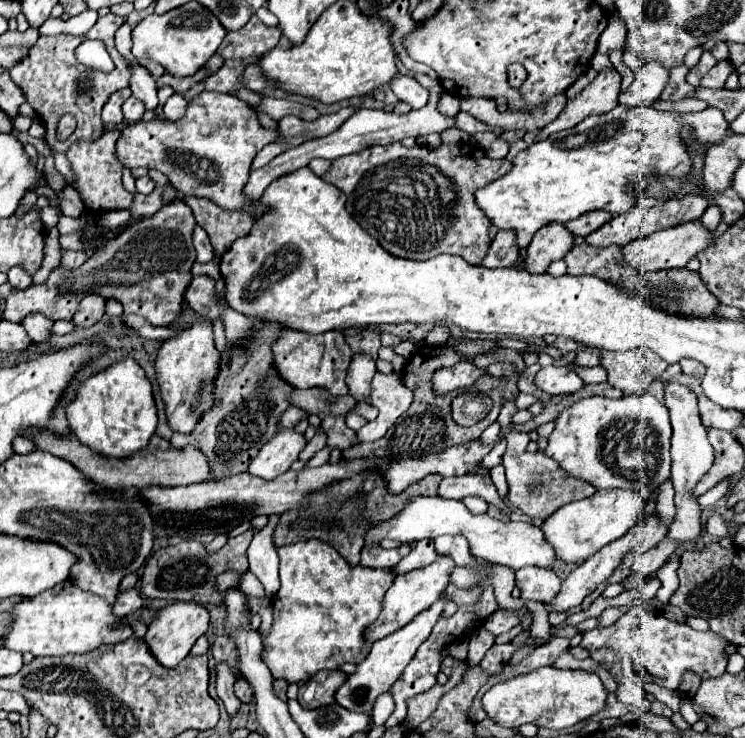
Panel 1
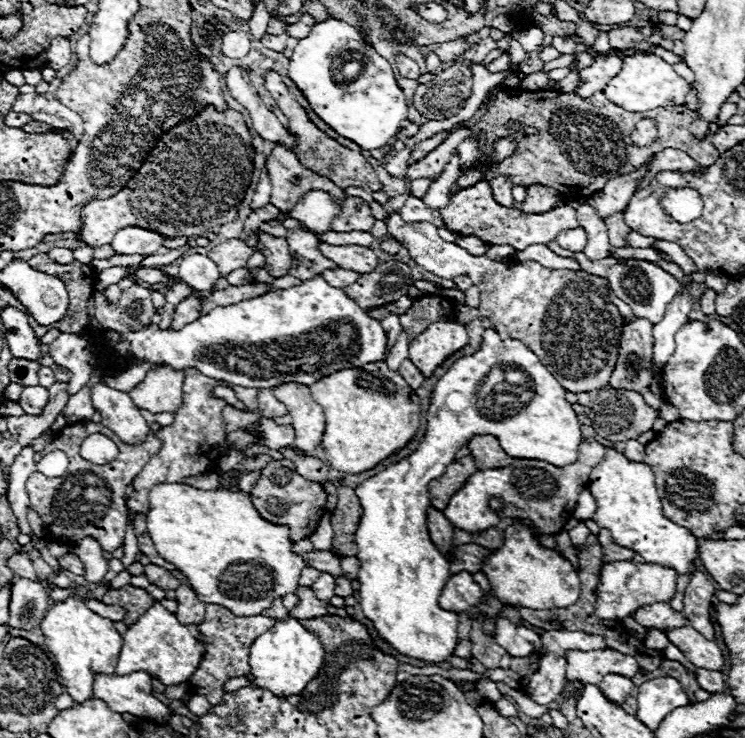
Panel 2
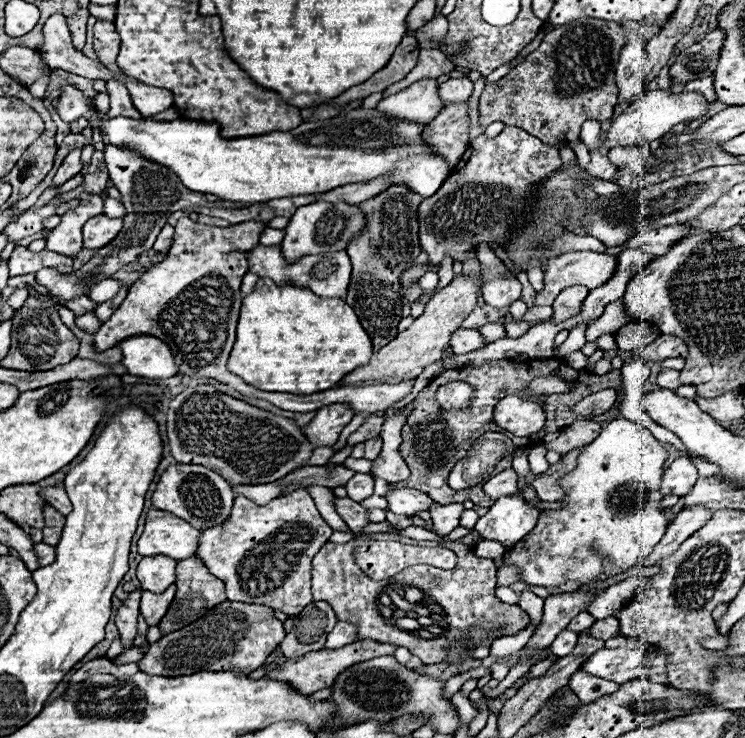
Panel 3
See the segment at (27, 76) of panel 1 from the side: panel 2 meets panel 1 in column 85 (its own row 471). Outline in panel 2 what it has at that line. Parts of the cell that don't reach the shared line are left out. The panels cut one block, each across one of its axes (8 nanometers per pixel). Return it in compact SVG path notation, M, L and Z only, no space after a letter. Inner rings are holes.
M82 420L82 422L70 424L64 430L60 430L42 452L36 452L34 460L38 462L42 456L50 454L52 450L62 450L70 460L68 478L62 478L62 476L46 478L42 472L34 472L26 482L30 508L38 512L42 524L46 526L48 538L62 542L62 544L70 544L70 542L78 542L86 536L94 536L94 540L98 540L98 544L102 544L102 548L106 552L120 548L124 544L124 532L126 532L126 524L128 524L126 488L134 482L138 472L148 464L150 456L160 452L160 448L162 448L162 442L158 440L158 436L152 430L148 432L146 440L136 446L130 446L130 444L118 440L118 436L114 436L114 432L110 432L106 426L94 424L90 420ZM96 432L108 436L120 448L118 458L114 462L92 464L78 454L82 440Z

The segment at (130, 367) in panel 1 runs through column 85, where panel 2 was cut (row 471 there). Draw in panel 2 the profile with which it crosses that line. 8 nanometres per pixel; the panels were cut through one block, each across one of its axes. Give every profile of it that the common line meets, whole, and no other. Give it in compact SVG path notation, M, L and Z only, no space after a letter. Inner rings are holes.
M494 330L484 332L484 340L480 350L474 356L456 360L450 370L438 380L430 408L428 408L428 428L424 440L418 450L408 458L388 466L378 476L368 478L356 488L364 514L360 518L360 526L356 530L356 546L358 546L358 580L360 580L360 606L368 620L372 620L378 636L388 642L390 648L398 650L408 658L416 658L422 662L442 664L458 646L458 614L450 610L442 610L438 606L438 596L450 578L450 562L446 556L434 546L428 536L426 524L426 508L430 508L428 484L432 478L438 478L446 472L446 466L454 462L456 452L466 446L466 442L476 434L492 434L498 436L502 448L514 458L530 458L530 460L546 460L558 468L576 462L578 448L582 442L580 422L574 414L570 402L564 400L564 388L558 380L542 366L538 356L520 340L500 340ZM524 370L528 376L512 376L510 372Z

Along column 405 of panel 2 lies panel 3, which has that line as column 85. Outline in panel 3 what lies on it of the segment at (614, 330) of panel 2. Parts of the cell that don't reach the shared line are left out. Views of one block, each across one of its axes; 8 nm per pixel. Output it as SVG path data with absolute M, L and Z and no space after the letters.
M106 214L92 216L82 226L84 248L102 248L122 230L122 218L108 218Z

